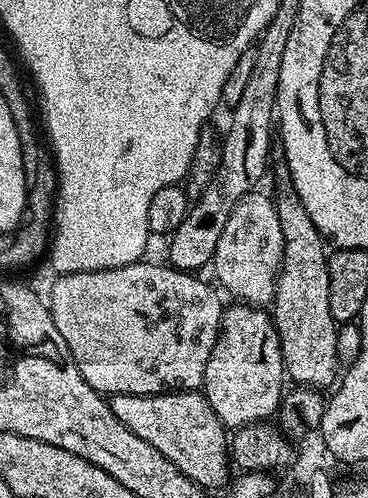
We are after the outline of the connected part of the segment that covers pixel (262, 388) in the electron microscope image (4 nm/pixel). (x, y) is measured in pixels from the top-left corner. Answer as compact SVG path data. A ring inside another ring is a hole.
M241 302L231 305L222 313L222 329L218 332L216 346L212 346L208 366L204 366L200 391L223 426L237 430L269 421L277 413L284 391L284 369L273 315L258 306Z

